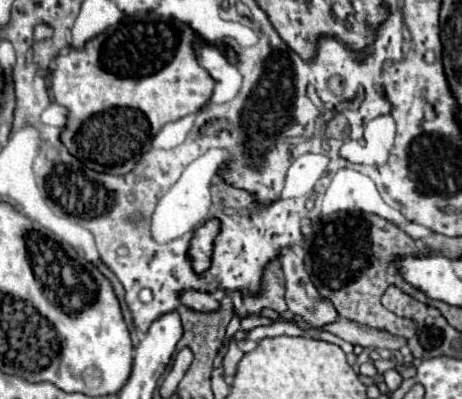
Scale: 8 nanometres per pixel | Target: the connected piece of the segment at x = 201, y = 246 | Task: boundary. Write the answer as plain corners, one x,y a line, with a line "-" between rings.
217,217
205,221
201,227
195,229
187,257
191,259
191,267
197,275
203,275
203,271
211,267
211,251
213,251
215,235
219,235
219,231
221,231
221,221

